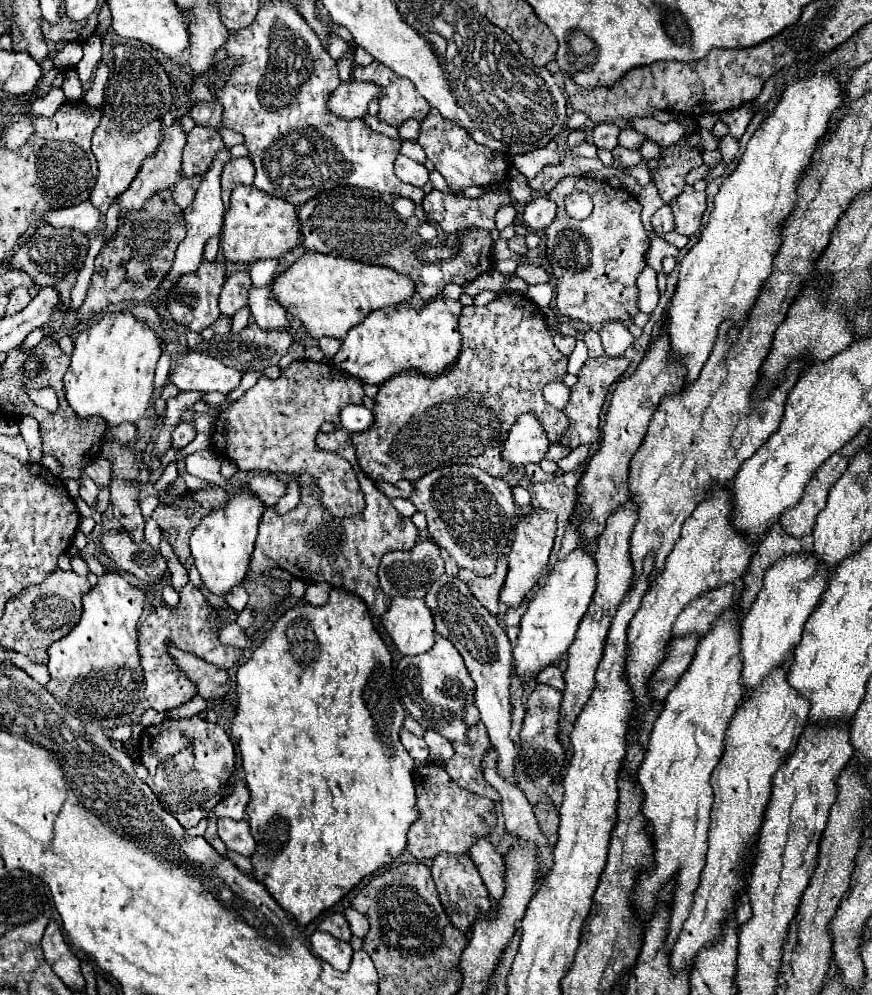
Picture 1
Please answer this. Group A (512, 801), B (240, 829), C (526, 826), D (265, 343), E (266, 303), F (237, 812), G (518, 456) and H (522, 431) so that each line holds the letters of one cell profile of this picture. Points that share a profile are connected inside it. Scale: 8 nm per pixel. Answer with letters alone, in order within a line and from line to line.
A C
B
D
E
F
G H

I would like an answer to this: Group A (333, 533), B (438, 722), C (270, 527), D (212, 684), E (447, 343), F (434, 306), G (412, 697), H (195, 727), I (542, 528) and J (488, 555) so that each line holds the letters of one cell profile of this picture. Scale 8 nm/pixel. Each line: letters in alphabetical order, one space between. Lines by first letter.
A C
B G
D
E F
H
I
J

